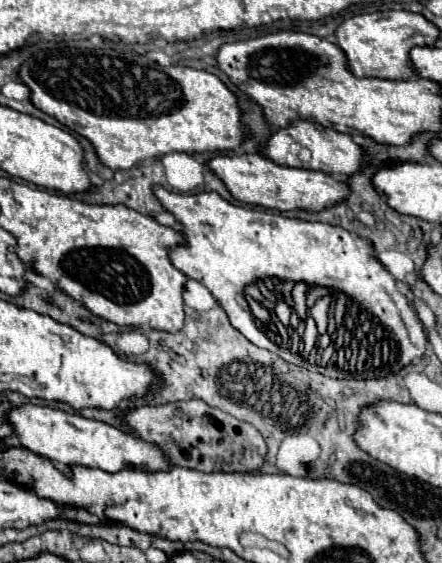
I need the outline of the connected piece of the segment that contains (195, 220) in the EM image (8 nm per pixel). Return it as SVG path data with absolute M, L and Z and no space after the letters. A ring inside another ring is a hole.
M153 185L153 193L183 227L183 243L169 251L173 267L203 283L225 309L231 325L253 345L269 349L293 365L335 379L375 379L393 375L423 355L425 328L422 322L421 325L407 325L407 313L401 313L401 319L395 303L401 303L403 294L396 289L395 279L377 263L367 239L329 223L303 221L233 205L213 191L173 193L161 185ZM263 277L279 277L293 283L303 281L311 287L325 287L347 297L343 317L337 321L337 337L331 337L329 343L325 341L327 347L323 351L319 337L309 355L311 361L301 353L293 353L289 347L273 343L257 327L243 289Z

